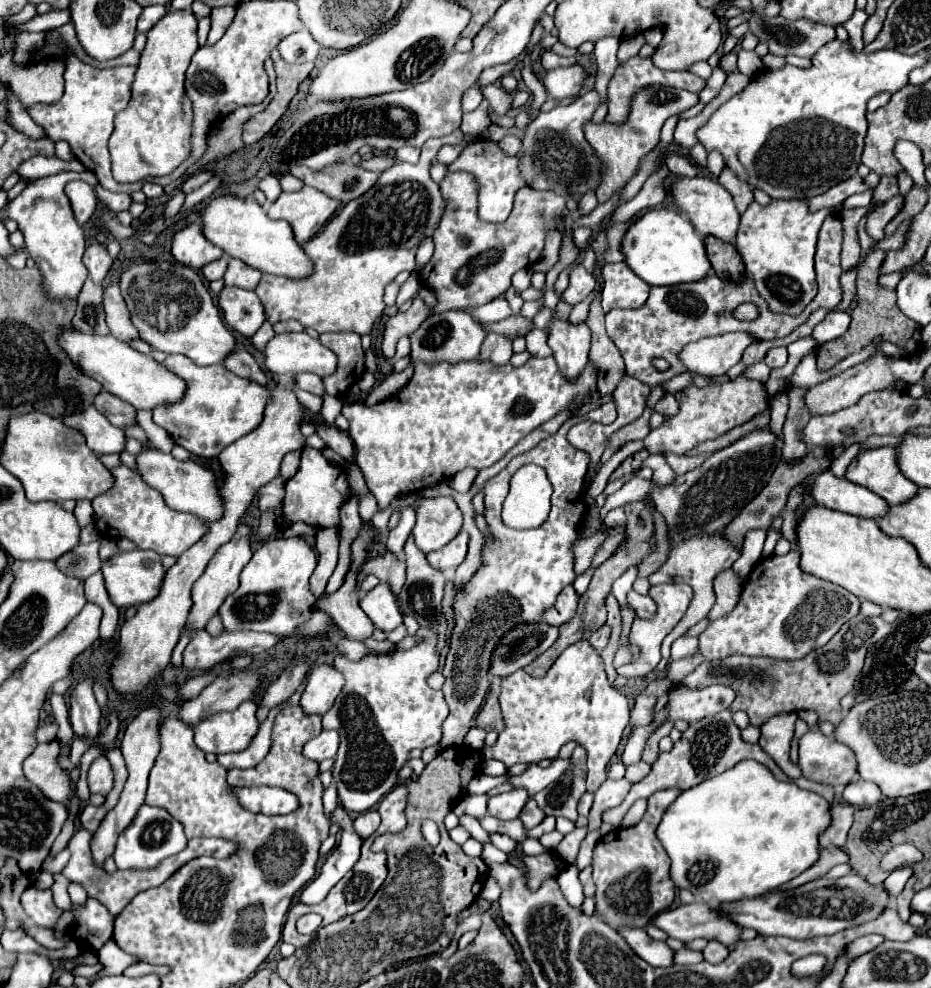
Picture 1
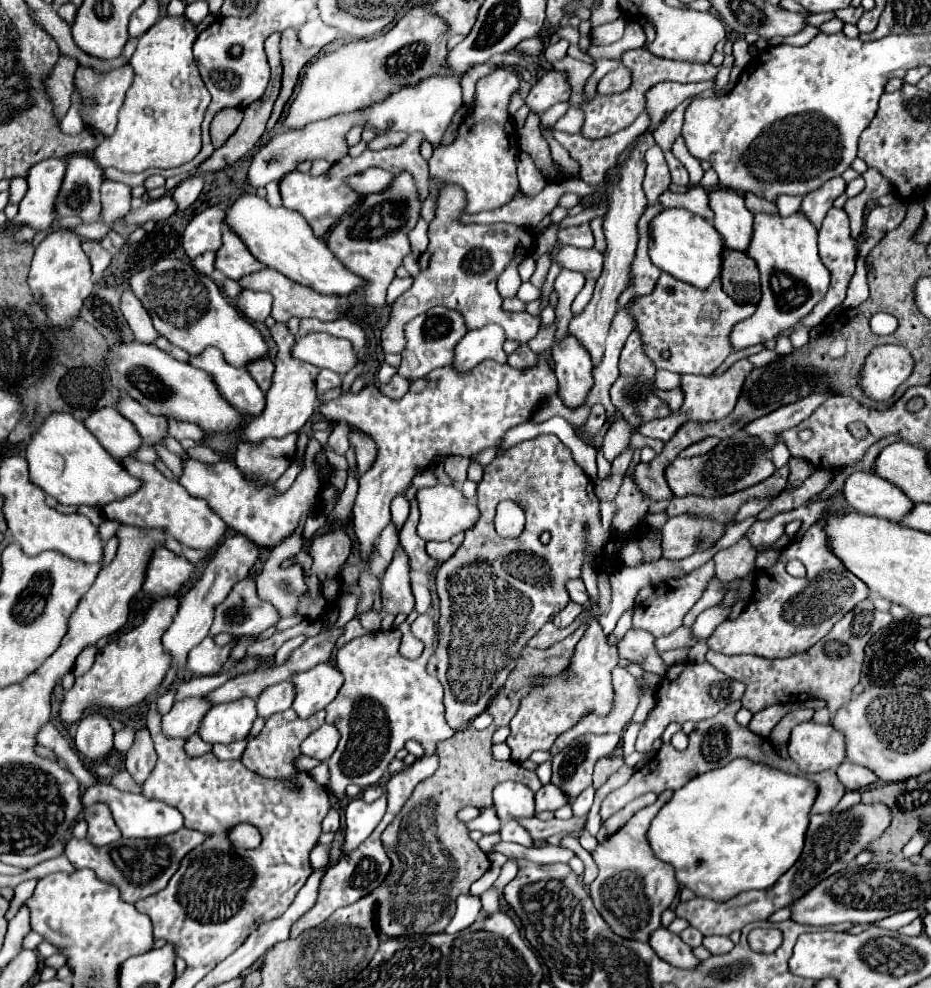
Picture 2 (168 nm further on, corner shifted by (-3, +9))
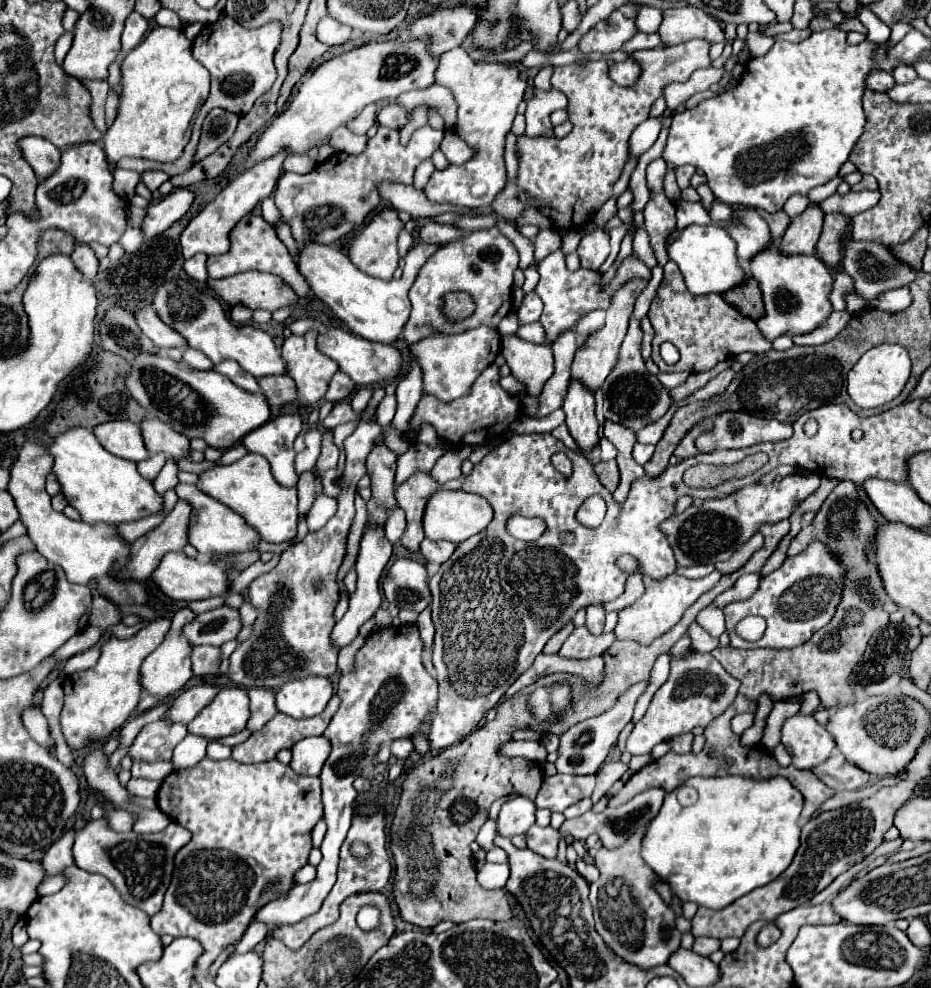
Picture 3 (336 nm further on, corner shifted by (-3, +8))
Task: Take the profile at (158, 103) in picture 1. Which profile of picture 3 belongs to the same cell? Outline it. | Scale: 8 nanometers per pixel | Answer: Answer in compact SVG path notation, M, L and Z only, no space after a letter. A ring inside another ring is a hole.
M155 26L143 40L137 44L121 64L121 96L117 106L117 118L113 126L107 130L103 138L103 150L107 160L119 162L123 156L137 156L137 158L151 158L159 162L171 162L181 156L185 144L189 142L189 126L201 104L209 96L209 72L203 64L199 64L191 56L191 40L183 34L183 30Z

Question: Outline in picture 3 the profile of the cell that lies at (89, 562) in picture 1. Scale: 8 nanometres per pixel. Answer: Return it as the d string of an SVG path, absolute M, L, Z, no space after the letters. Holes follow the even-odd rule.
M169 458L169 460L165 462L163 470L159 472L159 476L153 480L153 482L157 482L157 492L159 492L159 494L165 494L169 488L175 488L177 482L179 482L179 480L177 480L177 474L179 474L179 468L177 468L175 460Z

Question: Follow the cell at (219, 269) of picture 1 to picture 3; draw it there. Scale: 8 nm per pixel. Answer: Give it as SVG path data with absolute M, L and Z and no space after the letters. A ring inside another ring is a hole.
M195 254L193 258L185 260L183 270L185 270L193 280L205 282L205 280L207 280L207 266L205 266L205 262L207 262L207 256L205 256L205 254Z

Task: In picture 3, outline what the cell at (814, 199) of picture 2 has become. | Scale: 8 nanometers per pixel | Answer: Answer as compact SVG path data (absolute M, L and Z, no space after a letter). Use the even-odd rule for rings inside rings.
M811 204L803 214L795 216L781 238L779 252L793 256L793 254L813 254L819 234L823 228L823 212L817 204Z

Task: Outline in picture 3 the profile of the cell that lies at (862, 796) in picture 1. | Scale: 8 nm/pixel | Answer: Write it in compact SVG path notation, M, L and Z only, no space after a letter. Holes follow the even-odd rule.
M833 754L827 762L811 770L823 784L833 786L833 790L859 790L869 782L869 774L853 764L849 764L841 754Z

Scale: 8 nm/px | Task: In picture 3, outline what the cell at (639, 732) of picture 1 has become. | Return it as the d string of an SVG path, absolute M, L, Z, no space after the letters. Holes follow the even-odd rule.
M689 648L679 656L669 654L669 658L671 658L669 680L655 692L647 714L643 716L641 722L635 724L633 732L627 738L627 750L631 754L651 754L653 746L657 746L663 740L691 732L695 726L707 728L719 714L723 714L731 706L731 702L737 696L739 682L733 676L729 676L711 654L701 654Z

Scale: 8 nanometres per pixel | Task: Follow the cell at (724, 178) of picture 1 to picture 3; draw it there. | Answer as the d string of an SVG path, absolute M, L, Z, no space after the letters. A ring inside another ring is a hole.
M757 210L757 212L759 212L761 218L769 224L769 228L771 228L771 236L773 236L775 240L779 240L779 238L785 234L785 230L787 230L791 218L789 218L783 210L779 210L779 212L775 212L775 214L767 214L765 210Z

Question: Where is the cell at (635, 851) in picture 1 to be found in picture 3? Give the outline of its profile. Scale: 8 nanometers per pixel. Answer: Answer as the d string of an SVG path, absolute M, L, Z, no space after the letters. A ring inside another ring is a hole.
M645 828L637 830L621 848L605 850L601 848L595 856L597 868L601 872L599 880L591 884L589 900L595 914L595 930L607 942L607 946L619 954L625 962L649 970L667 964L671 954L681 946L681 932L675 928L675 912L663 902L663 898L653 890L653 882L659 878L641 858L641 838Z

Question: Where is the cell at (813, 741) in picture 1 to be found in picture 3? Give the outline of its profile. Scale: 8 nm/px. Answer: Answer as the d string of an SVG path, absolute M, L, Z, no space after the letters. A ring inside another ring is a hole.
M795 714L783 722L781 742L791 754L793 766L801 770L825 762L835 748L835 742L825 726L807 714Z

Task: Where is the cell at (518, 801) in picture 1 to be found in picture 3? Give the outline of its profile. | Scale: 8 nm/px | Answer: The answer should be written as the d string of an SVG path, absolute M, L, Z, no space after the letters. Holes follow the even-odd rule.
M515 796L501 808L497 832L503 838L513 838L517 834L525 834L533 824L535 824L535 804L525 796Z

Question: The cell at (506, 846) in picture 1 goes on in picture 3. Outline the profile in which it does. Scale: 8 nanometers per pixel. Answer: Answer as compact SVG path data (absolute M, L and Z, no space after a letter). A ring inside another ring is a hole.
M535 824L527 832L527 846L545 858L557 858L559 838L561 838L559 830L553 830L551 826L541 828Z

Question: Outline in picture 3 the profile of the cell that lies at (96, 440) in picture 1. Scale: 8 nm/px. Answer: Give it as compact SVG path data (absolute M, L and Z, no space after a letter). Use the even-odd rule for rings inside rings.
M113 420L113 422L95 426L93 434L97 436L99 444L107 452L111 452L119 458L125 458L131 462L141 462L149 456L145 444L143 444L139 424L133 424L127 420Z

